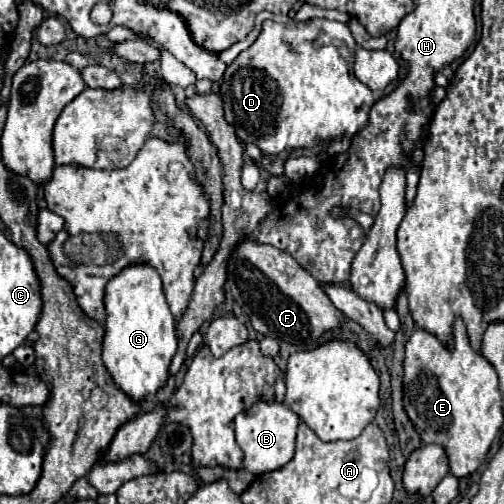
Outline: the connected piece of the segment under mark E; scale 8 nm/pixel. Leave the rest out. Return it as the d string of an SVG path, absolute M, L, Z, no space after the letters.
M455 318L453 346L445 346L435 334L417 328L405 344L403 366L407 366L403 406L421 440L445 448L453 476L475 474L503 424L503 396L495 368L481 352L471 348L463 320Z

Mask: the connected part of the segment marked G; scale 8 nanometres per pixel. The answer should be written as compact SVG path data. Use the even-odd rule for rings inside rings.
M131 264L113 276L105 288L105 312L103 362L115 386L133 400L155 394L165 386L167 368L177 352L175 318L167 306L157 270L147 264Z

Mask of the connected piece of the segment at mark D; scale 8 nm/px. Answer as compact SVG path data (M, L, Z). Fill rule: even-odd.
M325 18L307 22L273 22L265 20L259 38L243 50L227 68L221 80L225 118L235 126L239 140L257 144L265 154L281 154L297 148L317 146L319 140L333 140L357 134L369 122L369 110L375 94L353 74L357 44L347 24Z

